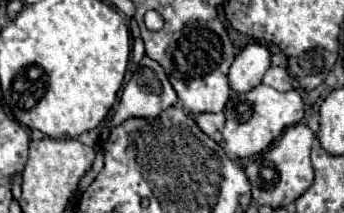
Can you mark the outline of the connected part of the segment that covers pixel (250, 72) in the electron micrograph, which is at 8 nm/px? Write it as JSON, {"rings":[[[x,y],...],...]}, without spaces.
{"rings":[[[253,42],[235,56],[229,68],[229,86],[235,92],[249,92],[257,84],[261,84],[261,78],[269,66],[271,66],[269,50]]]}

